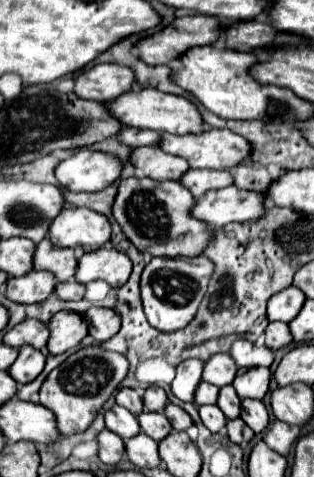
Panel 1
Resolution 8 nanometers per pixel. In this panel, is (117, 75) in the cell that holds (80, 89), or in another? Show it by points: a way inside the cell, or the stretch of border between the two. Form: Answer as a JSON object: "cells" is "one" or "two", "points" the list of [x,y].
{"cells":"one","points":[[103,83]]}

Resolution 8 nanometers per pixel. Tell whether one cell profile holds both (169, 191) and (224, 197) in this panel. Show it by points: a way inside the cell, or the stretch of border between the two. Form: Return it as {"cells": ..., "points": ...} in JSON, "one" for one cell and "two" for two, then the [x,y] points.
{"cells":"two","points":[[196,199],[196,204],[195,206],[193,206],[193,208],[191,208],[190,215],[193,218],[201,220],[201,222],[206,222],[213,230]]}

